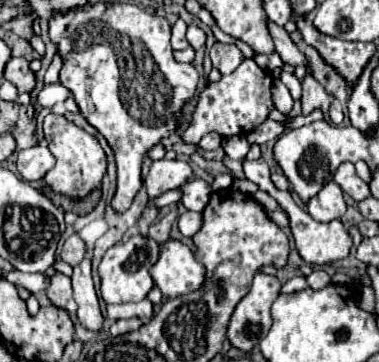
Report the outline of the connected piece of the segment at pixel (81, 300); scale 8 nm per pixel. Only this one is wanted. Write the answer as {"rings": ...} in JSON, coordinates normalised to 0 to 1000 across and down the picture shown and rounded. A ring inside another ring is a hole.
{"rings":[[[227,704],[227,715],[195,738],[190,793],[195,793],[195,826],[206,837],[206,887],[227,909],[248,914],[269,909],[274,876],[264,865],[259,815],[248,804],[248,776],[237,760],[237,704]]]}

